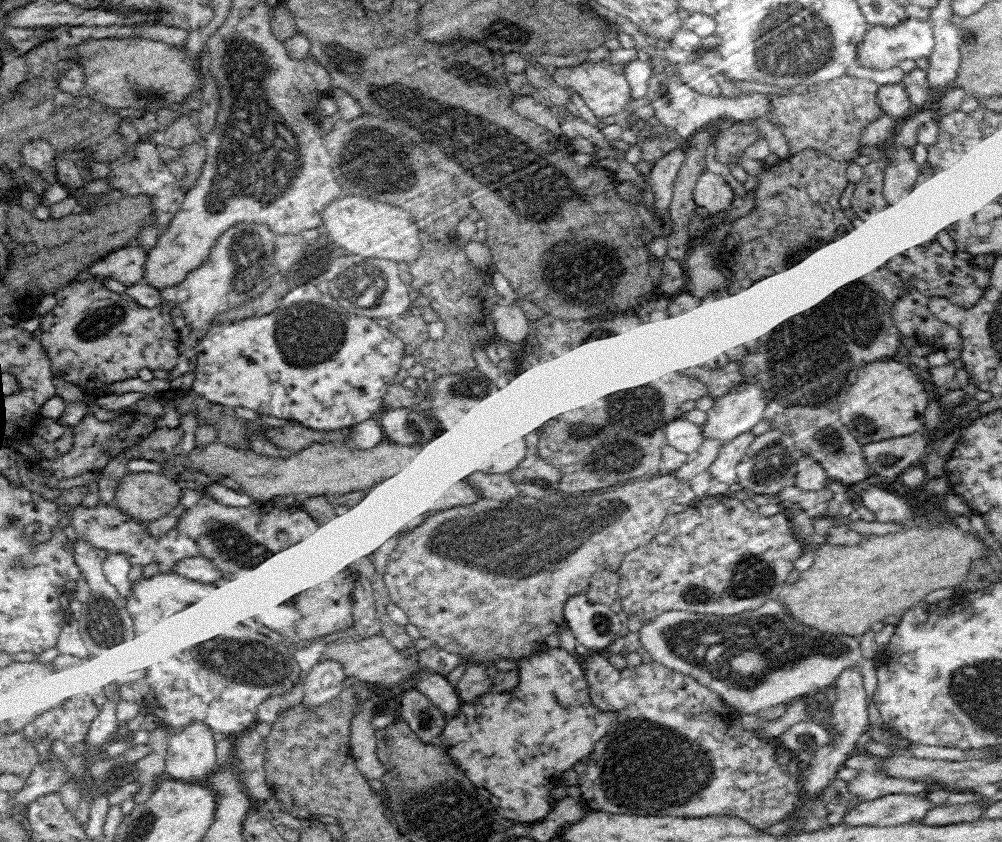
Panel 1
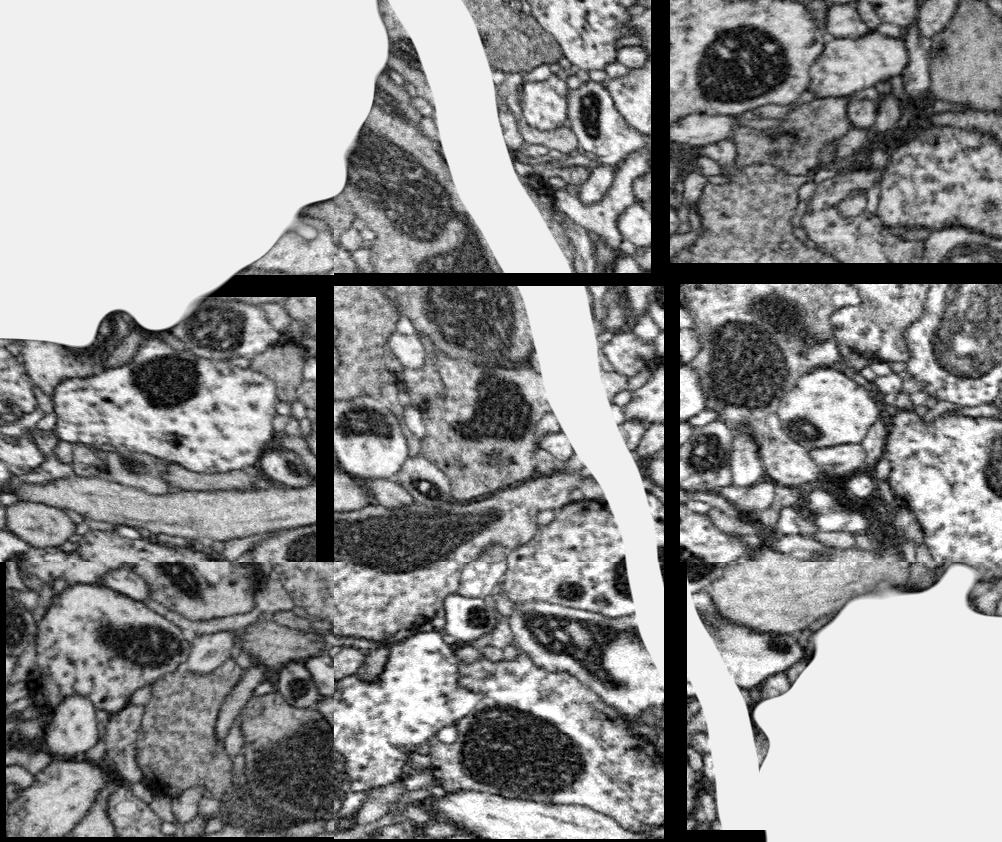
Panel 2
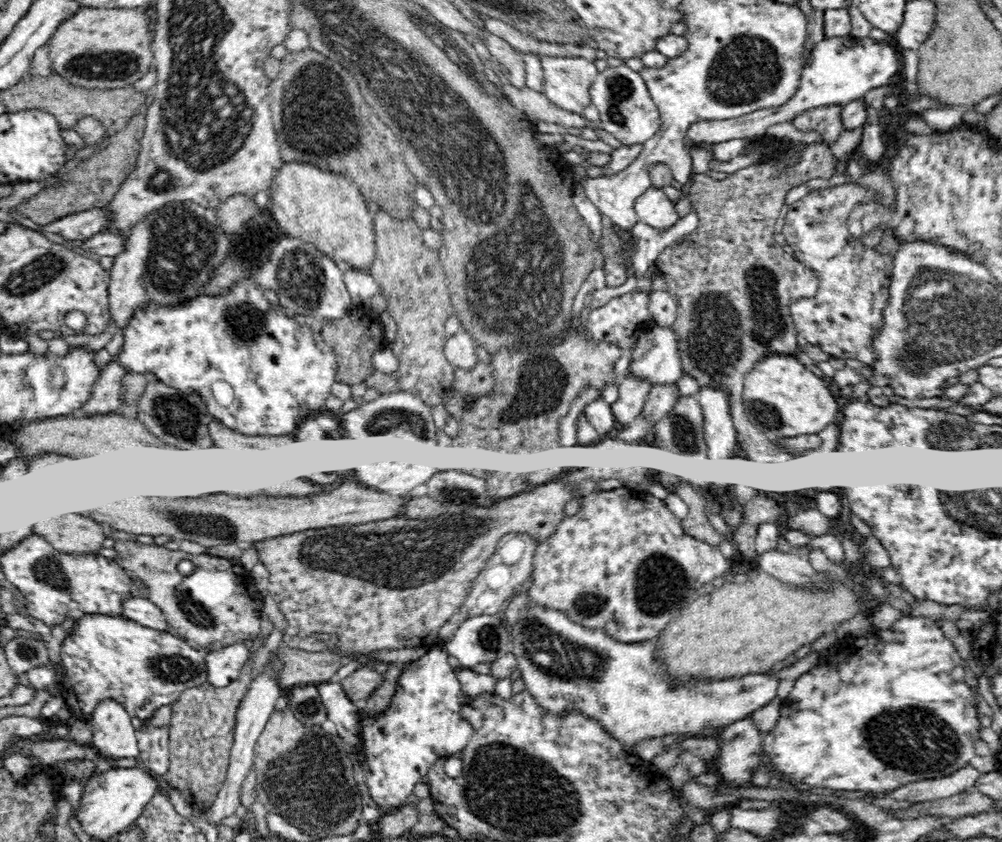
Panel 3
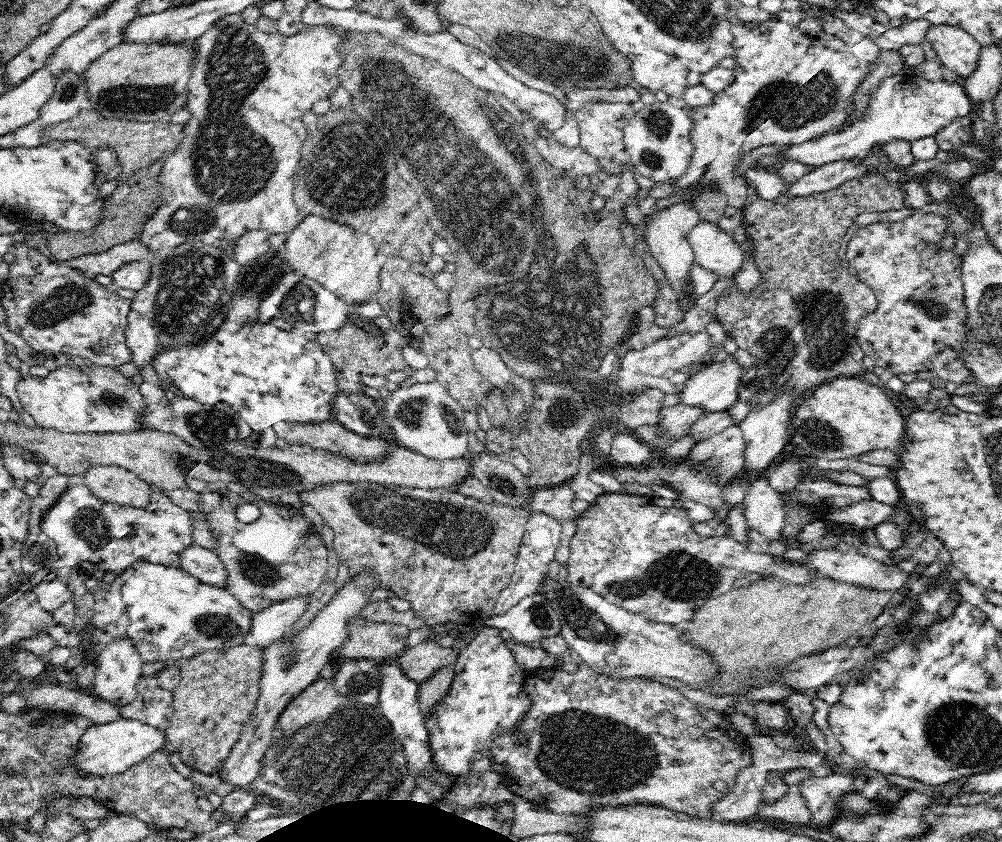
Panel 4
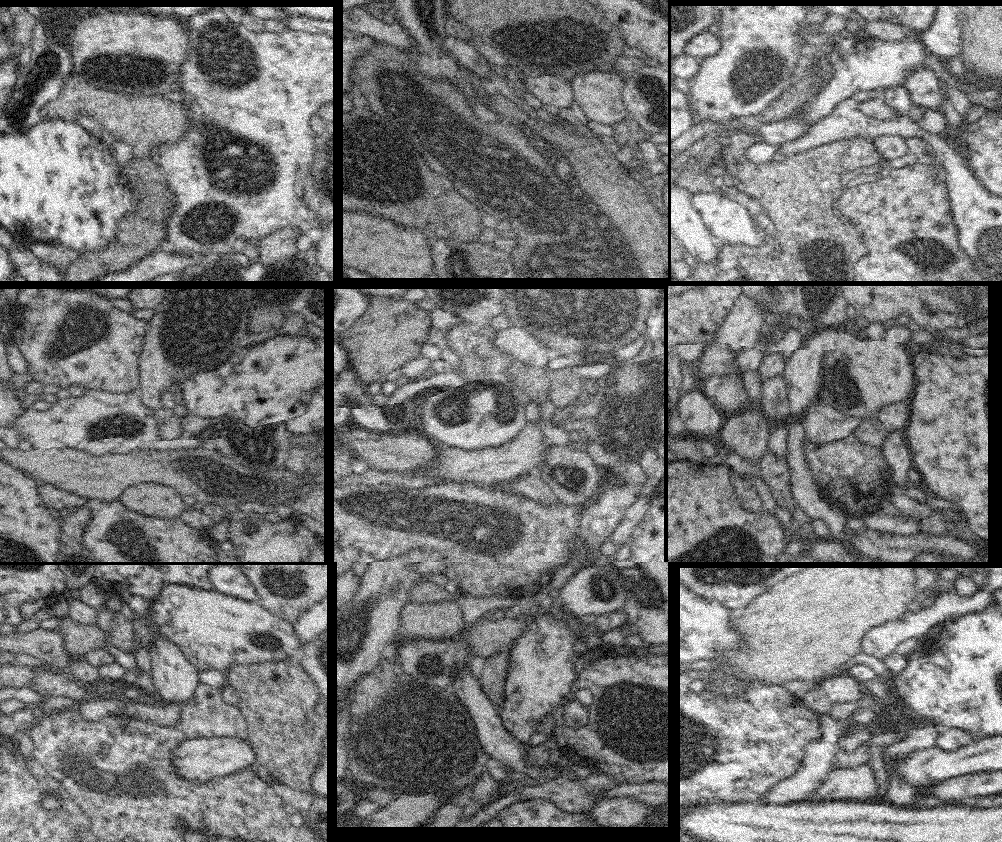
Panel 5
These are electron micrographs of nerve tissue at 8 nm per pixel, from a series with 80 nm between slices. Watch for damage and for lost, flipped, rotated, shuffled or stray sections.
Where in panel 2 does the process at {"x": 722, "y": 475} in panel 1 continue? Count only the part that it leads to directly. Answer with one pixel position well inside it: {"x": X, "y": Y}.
{"x": 658, "y": 434}

